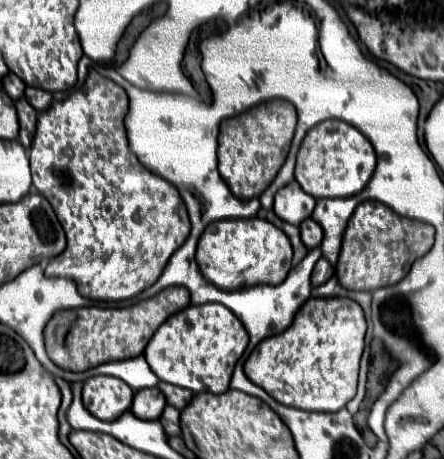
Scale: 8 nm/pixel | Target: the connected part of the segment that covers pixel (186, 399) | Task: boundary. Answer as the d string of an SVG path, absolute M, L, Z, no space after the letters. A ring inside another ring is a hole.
M159 382L159 388L165 392L169 404L175 406L175 408L179 408L179 410L183 410L183 408L191 402L191 398L193 398L193 392L185 390L185 388L177 388L177 386L173 386L173 384Z

